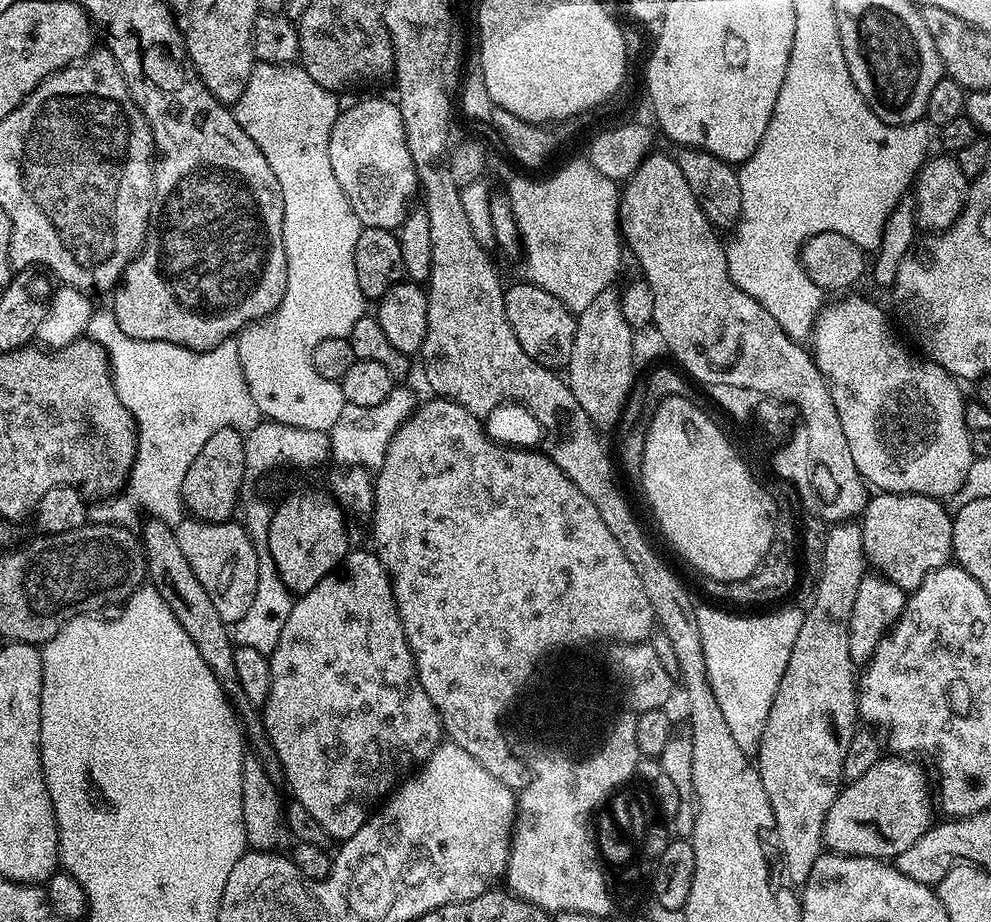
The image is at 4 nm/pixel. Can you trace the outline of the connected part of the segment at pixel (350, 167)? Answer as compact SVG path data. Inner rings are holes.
M360 100L337 115L330 134L330 167L354 214L365 228L399 229L409 214L412 195L418 192L414 158L406 146L399 103Z

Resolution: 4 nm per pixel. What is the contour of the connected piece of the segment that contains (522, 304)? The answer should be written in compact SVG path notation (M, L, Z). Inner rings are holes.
M523 282L509 287L504 293L506 318L518 338L522 342L522 350L534 358L542 366L553 370L567 369L570 354L574 350L574 334L577 317L554 294L542 290L537 284Z

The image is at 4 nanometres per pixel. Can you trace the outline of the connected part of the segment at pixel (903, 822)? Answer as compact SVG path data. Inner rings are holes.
M888 754L876 760L862 778L847 781L841 787L838 798L834 798L830 814L826 814L824 848L843 856L865 856L888 862L900 856L902 850L914 846L914 842L918 842L918 838L922 838L922 834L926 834L934 823L934 788L923 767L925 765L915 759Z

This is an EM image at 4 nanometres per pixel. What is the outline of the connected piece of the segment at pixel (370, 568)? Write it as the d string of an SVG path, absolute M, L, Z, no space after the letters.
M349 551L344 561L314 590L295 597L290 618L286 618L286 626L282 626L282 638L278 638L278 646L270 653L270 694L262 705L264 733L270 738L274 750L284 767L284 784L292 791L291 799L297 804L306 806L310 818L322 826L327 835L336 842L343 842L358 834L358 830L372 815L374 809L401 783L405 774L411 773L417 766L423 765L432 751L442 742L440 715L430 702L430 694L422 690L422 682L416 673L416 660L412 657L410 646L406 642L406 634L402 630L402 622L398 614L398 606L392 589L392 579L376 557L375 551Z

